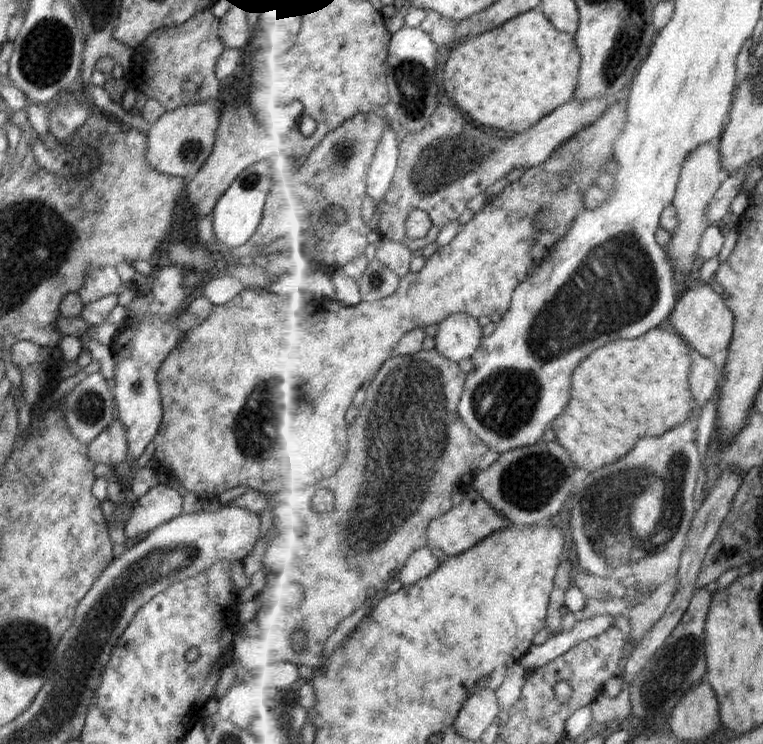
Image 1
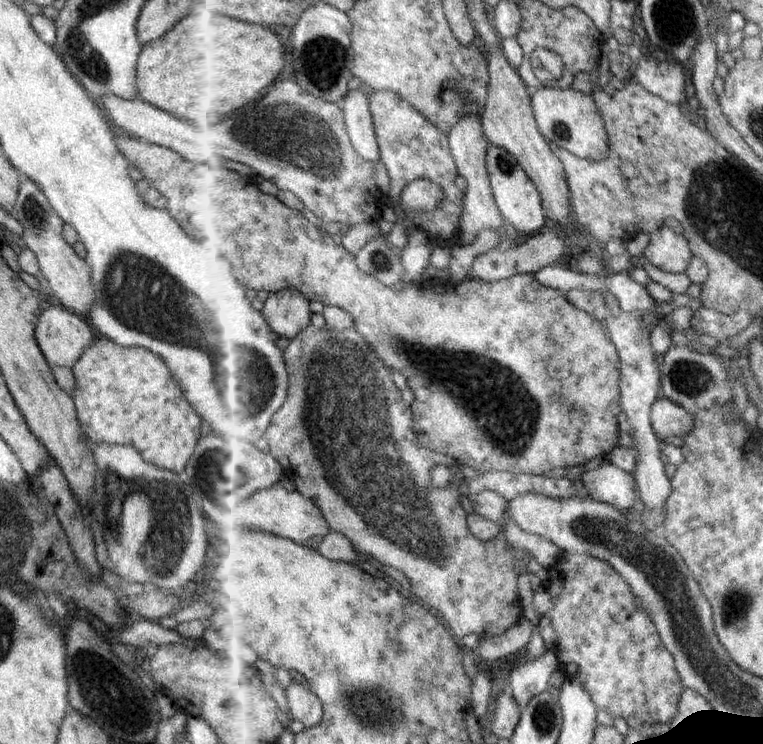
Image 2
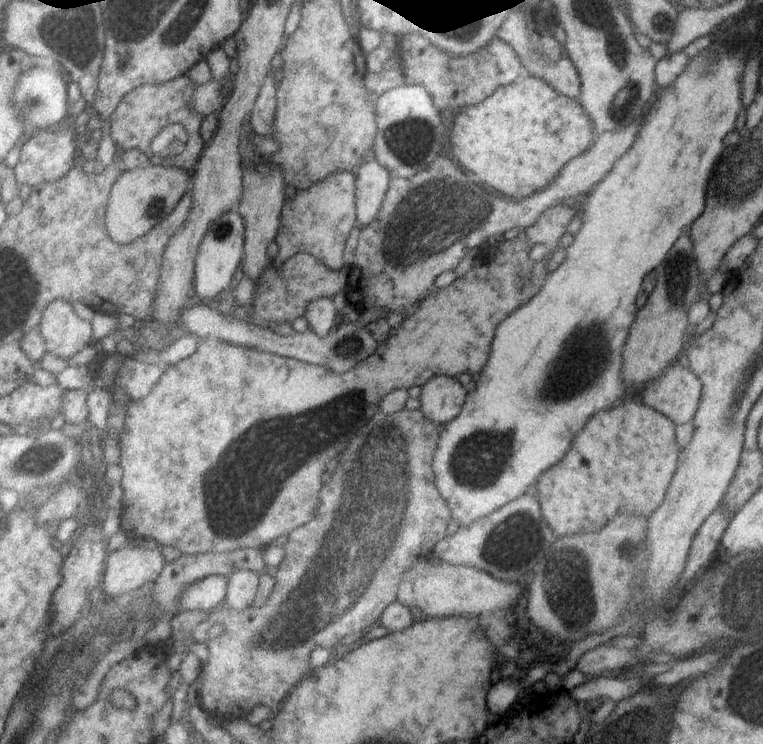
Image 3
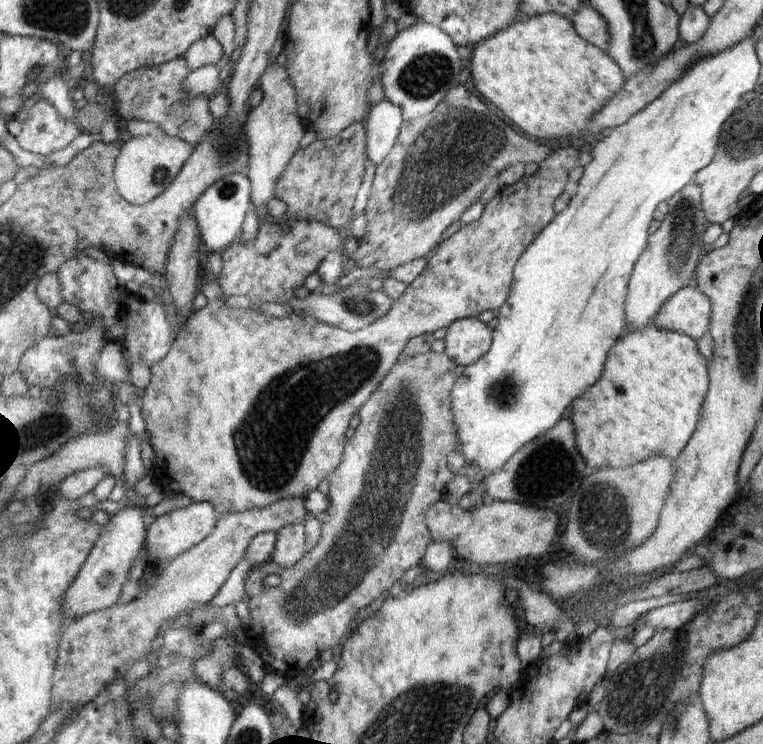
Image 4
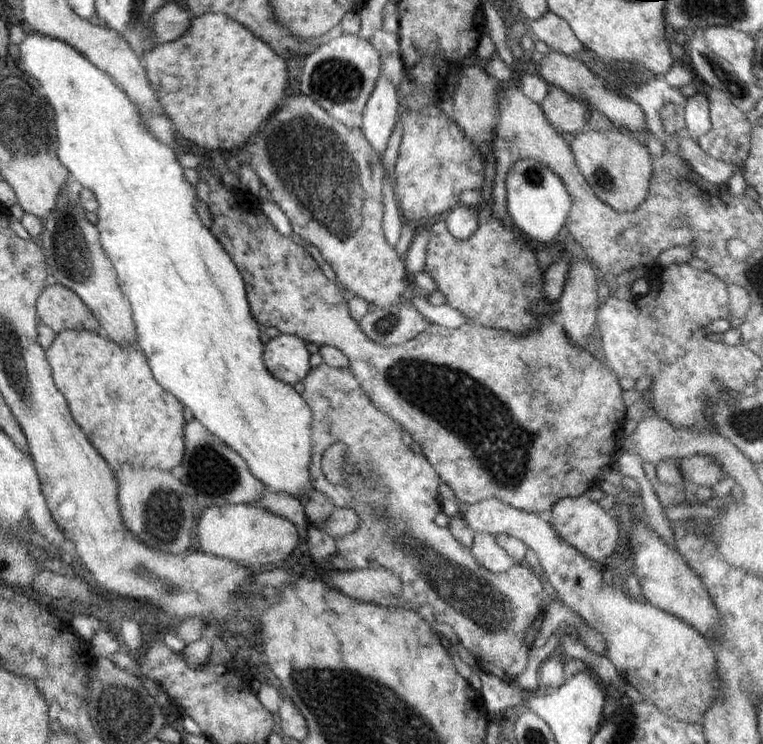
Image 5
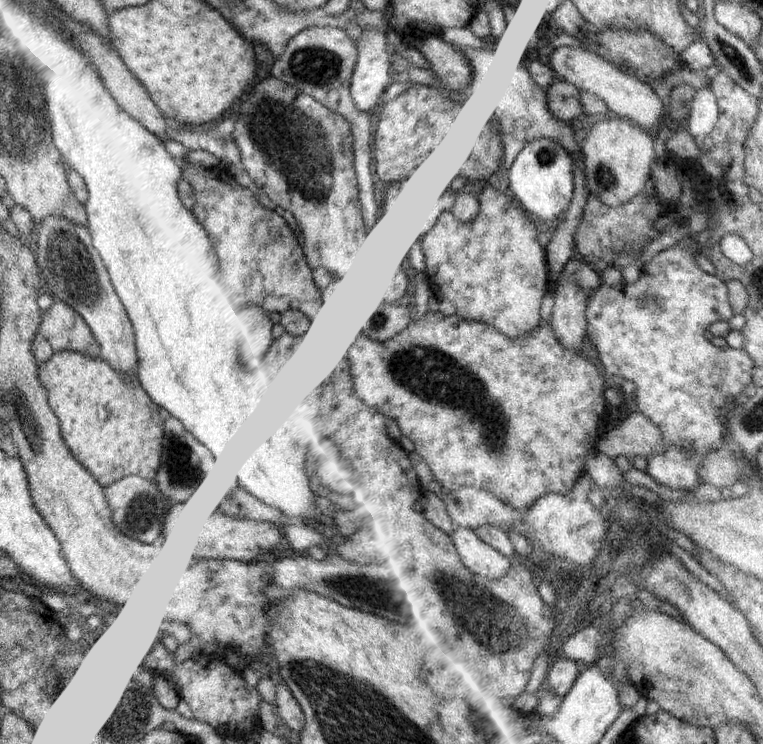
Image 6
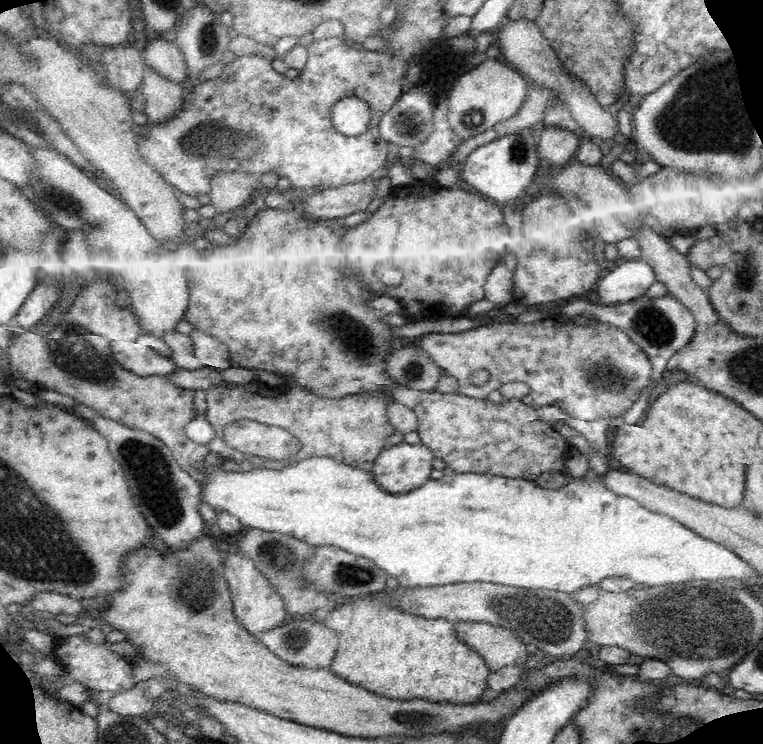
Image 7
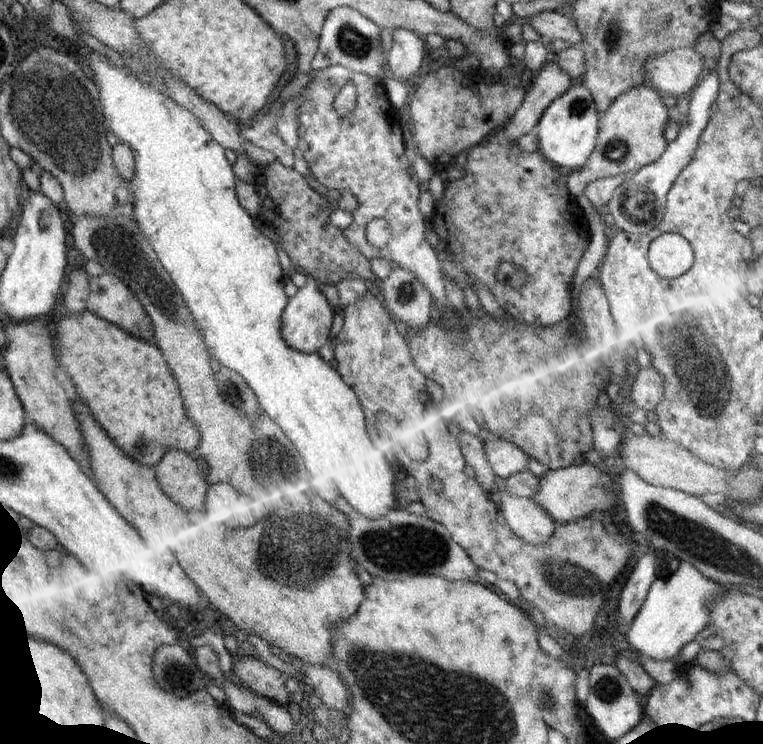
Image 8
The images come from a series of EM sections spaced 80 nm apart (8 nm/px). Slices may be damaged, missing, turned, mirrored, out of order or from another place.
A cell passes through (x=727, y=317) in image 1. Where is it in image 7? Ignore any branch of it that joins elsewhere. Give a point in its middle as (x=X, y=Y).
(x=497, y=647)

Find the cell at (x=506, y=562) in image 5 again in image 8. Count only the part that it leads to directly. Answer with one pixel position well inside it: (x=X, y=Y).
(x=529, y=522)

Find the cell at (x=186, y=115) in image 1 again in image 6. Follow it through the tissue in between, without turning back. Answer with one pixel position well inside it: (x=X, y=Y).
(x=617, y=154)

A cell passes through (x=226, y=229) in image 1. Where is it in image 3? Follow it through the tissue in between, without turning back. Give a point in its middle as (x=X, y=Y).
(x=217, y=261)

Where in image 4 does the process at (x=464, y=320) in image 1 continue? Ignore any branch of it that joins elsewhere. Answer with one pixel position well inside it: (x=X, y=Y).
(x=467, y=341)

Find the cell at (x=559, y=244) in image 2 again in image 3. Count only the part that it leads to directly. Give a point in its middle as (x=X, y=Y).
(x=347, y=344)

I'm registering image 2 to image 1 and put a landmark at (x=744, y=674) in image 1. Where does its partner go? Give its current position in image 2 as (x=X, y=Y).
(x=28, y=697)

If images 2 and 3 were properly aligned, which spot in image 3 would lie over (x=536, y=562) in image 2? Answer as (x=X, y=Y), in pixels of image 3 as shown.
(x=196, y=640)

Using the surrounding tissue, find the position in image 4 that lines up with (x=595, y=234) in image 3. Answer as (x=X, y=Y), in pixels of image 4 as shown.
(x=612, y=171)

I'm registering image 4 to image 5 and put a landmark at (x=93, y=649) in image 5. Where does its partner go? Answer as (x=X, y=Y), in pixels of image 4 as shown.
(x=661, y=636)

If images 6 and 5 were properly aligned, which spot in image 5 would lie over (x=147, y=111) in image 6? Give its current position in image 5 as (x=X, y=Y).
(x=173, y=143)

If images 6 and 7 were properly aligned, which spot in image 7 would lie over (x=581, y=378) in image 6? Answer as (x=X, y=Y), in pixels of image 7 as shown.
(x=299, y=207)

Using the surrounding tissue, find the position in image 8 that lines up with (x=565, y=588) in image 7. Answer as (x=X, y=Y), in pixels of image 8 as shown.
(x=134, y=213)

